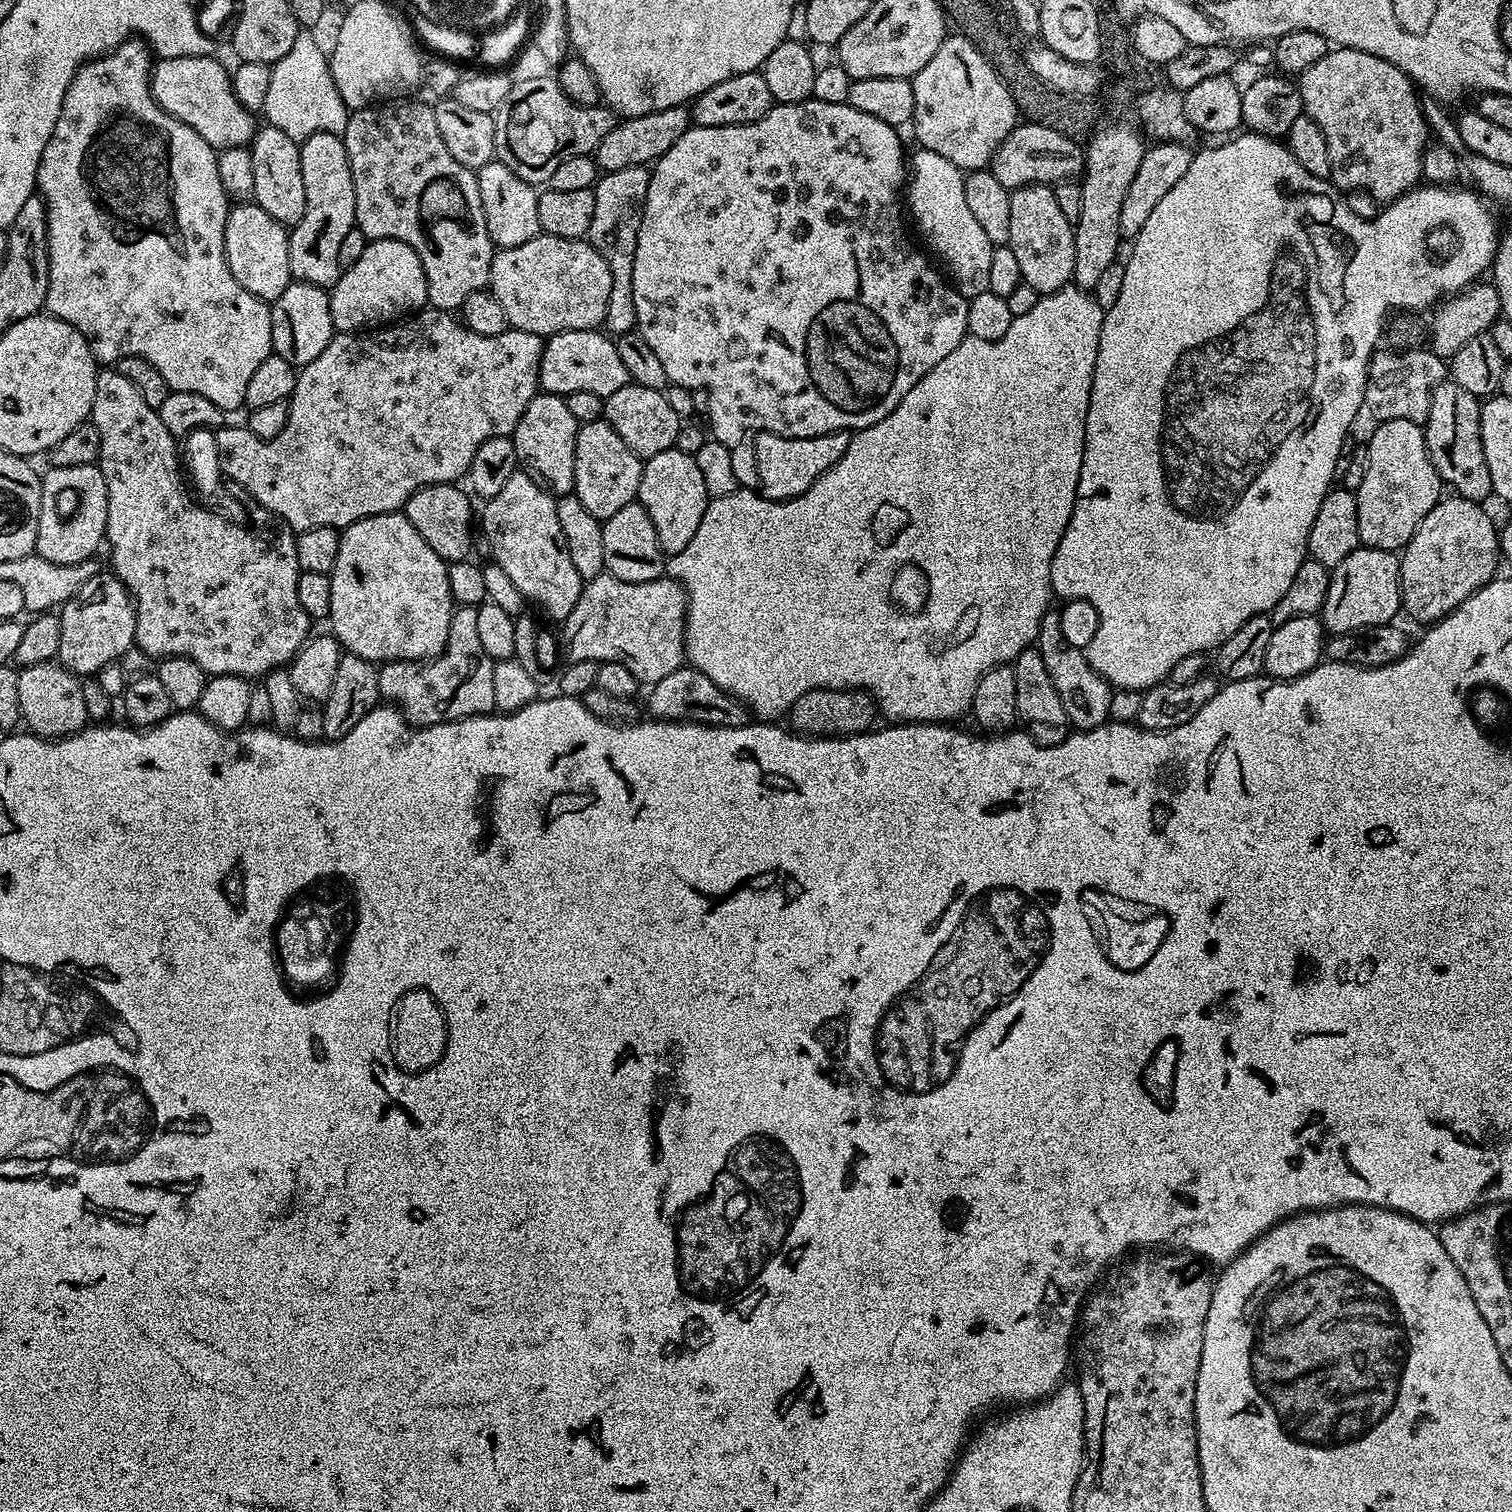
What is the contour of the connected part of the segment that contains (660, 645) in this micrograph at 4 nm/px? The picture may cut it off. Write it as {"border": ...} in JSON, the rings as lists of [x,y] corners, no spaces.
{"border":[[[606,570],[587,581],[570,614],[562,621],[564,652],[569,661],[595,660],[618,662],[632,669],[634,678],[641,685],[651,686],[678,670],[686,660],[684,650],[684,623],[688,621],[688,595],[675,578],[661,578],[650,582],[622,582]]]}

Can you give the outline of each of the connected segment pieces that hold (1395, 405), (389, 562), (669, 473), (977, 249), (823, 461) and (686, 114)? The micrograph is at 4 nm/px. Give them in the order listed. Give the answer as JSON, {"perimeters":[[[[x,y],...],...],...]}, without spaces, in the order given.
{"perimeters":[[[[1427,347],[1411,348],[1401,353],[1377,350],[1372,353],[1372,361],[1368,364],[1363,411],[1369,412],[1376,422],[1405,420],[1423,426],[1428,422],[1432,392],[1439,384],[1445,383],[1449,372],[1445,357],[1436,356]]],[[[403,511],[367,516],[343,529],[338,562],[330,575],[330,632],[345,653],[373,662],[422,660],[440,655],[448,645],[450,618],[454,611],[448,564],[430,550],[426,538],[418,534]]],[[[676,447],[662,450],[662,454],[654,454],[643,461],[644,469],[638,486],[638,503],[650,514],[650,520],[654,522],[654,530],[658,530],[658,542],[665,554],[686,550],[690,538],[698,530],[698,522],[702,522],[702,514],[708,509],[709,495],[706,490],[706,481],[698,470],[698,462],[695,456],[682,454],[682,450]]],[[[917,147],[916,153],[910,156],[910,175],[906,180],[906,208],[912,211],[912,220],[916,223],[918,231],[924,235],[924,240],[936,251],[935,259],[946,269],[947,275],[954,281],[954,287],[964,295],[971,298],[988,290],[990,282],[990,258],[994,245],[990,238],[978,226],[974,214],[968,209],[966,203],[966,186],[964,185],[965,173],[954,162],[946,162],[942,154],[934,154],[934,150]]],[[[849,431],[831,432],[826,436],[815,436],[810,439],[790,439],[773,432],[755,433],[753,439],[760,495],[770,501],[784,501],[792,500],[805,493],[817,478],[838,462],[846,452],[851,437]]],[[[683,104],[650,114],[621,119],[614,126],[614,130],[610,130],[606,138],[602,138],[602,142],[595,150],[597,169],[605,173],[628,168],[631,164],[651,165],[660,160],[662,154],[666,154],[666,150],[670,150],[670,146],[674,146],[674,142],[678,142],[678,138],[682,138],[682,134],[686,134],[686,130],[693,127],[693,124],[691,111]]]]}

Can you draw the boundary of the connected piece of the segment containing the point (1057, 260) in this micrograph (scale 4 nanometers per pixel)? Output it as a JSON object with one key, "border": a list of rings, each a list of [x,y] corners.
{"border":[[[1028,184],[1012,192],[1010,198],[1010,238],[1007,247],[1014,250],[1022,270],[1023,283],[1041,294],[1057,292],[1072,280],[1074,270],[1074,224],[1066,220],[1047,184]]]}

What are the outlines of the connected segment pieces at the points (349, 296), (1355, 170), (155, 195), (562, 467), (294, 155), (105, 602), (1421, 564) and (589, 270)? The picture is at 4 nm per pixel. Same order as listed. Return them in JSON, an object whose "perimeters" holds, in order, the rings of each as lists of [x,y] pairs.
{"perimeters":[[[[369,240],[366,250],[362,250],[362,255],[358,257],[358,262],[341,271],[338,282],[330,289],[328,298],[332,326],[337,333],[376,330],[381,326],[391,325],[401,318],[411,317],[427,304],[426,270],[422,270],[422,262],[418,254],[414,254],[414,250],[406,246],[406,242],[397,240]]],[[[1336,46],[1325,56],[1318,58],[1318,62],[1314,62],[1314,66],[1310,66],[1310,70],[1299,73],[1298,91],[1304,103],[1304,112],[1310,118],[1314,118],[1314,122],[1318,122],[1318,130],[1322,130],[1322,135],[1326,137],[1326,150],[1330,154],[1330,170],[1332,171],[1330,179],[1337,189],[1343,190],[1345,193],[1368,191],[1374,199],[1384,200],[1380,202],[1391,202],[1404,195],[1405,192],[1411,192],[1421,183],[1422,150],[1429,147],[1430,133],[1428,124],[1424,120],[1424,112],[1420,109],[1421,97],[1416,96],[1416,92],[1418,93],[1417,85],[1413,84],[1405,72],[1398,70],[1398,66],[1394,66],[1374,54],[1366,54],[1362,50]]],[[[129,38],[112,51],[83,64],[66,90],[54,134],[50,134],[46,150],[42,150],[36,175],[36,187],[48,208],[48,289],[44,308],[62,322],[70,322],[70,326],[77,328],[101,365],[115,365],[116,361],[127,356],[146,358],[146,362],[150,362],[150,366],[155,366],[162,378],[166,378],[171,391],[202,394],[210,398],[210,402],[214,402],[221,412],[231,414],[235,408],[245,407],[246,385],[250,383],[254,370],[258,370],[258,366],[273,355],[272,309],[265,301],[250,294],[250,290],[243,288],[230,270],[224,249],[224,227],[228,221],[230,201],[218,178],[217,149],[208,144],[202,134],[156,105],[150,83],[153,63],[150,49],[143,39]]],[[[538,394],[528,403],[518,426],[511,434],[517,465],[534,483],[556,498],[569,495],[574,489],[574,446],[577,427],[574,414],[570,414],[563,396]]],[[[264,126],[250,141],[254,158],[254,203],[285,226],[297,224],[306,214],[306,186],[302,186],[300,145],[282,130]]],[[[108,570],[97,571],[89,578],[86,586],[74,594],[62,605],[58,612],[60,618],[60,641],[56,655],[59,663],[81,678],[91,677],[99,673],[108,664],[117,663],[127,652],[133,651],[136,642],[136,605],[132,602],[132,594],[115,574]]],[[[1455,494],[1449,495],[1449,500],[1447,498],[1441,498],[1436,505],[1434,510],[1430,510],[1430,514],[1426,514],[1426,518],[1422,518],[1422,522],[1418,526],[1418,530],[1414,530],[1414,534],[1410,538],[1410,542],[1402,550],[1402,555],[1400,556],[1400,598],[1402,601],[1402,608],[1405,613],[1409,612],[1416,620],[1421,620],[1421,625],[1427,626],[1429,624],[1434,624],[1436,621],[1441,620],[1443,616],[1448,616],[1454,609],[1460,605],[1462,602],[1466,602],[1466,598],[1473,596],[1478,589],[1480,589],[1484,584],[1488,584],[1497,575],[1496,563],[1499,565],[1501,563],[1502,557],[1500,554],[1500,537],[1498,535],[1498,524],[1488,517],[1488,512],[1484,509],[1485,505],[1483,503],[1467,500],[1461,496]]],[[[541,234],[522,246],[501,248],[492,258],[490,291],[502,302],[508,323],[517,332],[547,338],[570,330],[599,329],[611,289],[610,266],[584,238],[567,240]]]]}

